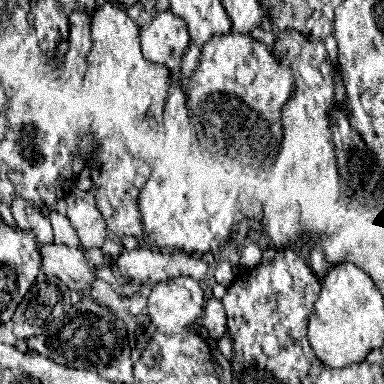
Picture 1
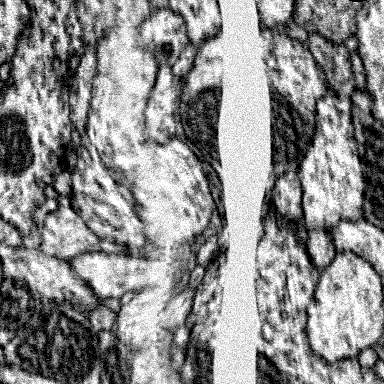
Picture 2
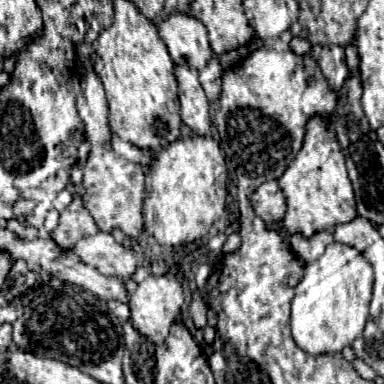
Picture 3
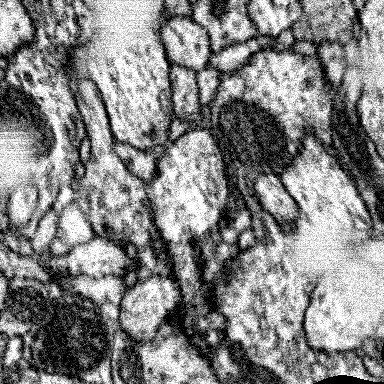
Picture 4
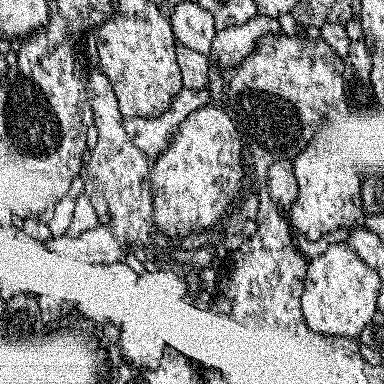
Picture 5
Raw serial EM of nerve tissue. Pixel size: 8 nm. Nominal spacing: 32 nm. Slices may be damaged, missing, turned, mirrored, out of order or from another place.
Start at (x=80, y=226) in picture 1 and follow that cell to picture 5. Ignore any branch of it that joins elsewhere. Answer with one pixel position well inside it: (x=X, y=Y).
(x=86, y=218)

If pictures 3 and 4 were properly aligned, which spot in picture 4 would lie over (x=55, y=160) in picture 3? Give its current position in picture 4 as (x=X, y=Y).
(x=61, y=144)

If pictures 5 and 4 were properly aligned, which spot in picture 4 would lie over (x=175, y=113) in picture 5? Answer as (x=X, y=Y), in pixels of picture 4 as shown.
(x=164, y=139)

